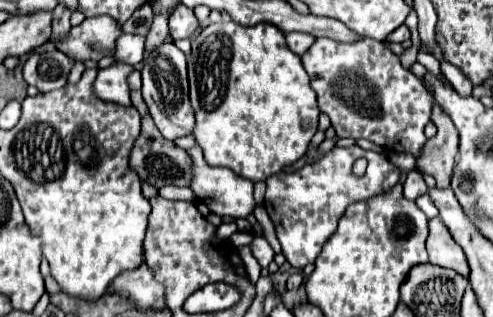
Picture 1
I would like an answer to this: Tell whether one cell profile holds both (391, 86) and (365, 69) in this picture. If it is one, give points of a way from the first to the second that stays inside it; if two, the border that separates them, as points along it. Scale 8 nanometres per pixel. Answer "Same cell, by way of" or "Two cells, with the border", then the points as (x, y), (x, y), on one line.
Same cell, by way of (382, 91)

